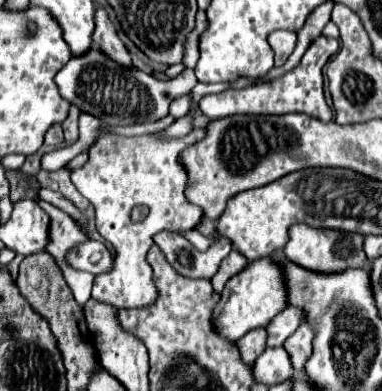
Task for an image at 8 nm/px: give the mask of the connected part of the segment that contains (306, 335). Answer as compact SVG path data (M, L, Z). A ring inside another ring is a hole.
M301 323L301 327L285 341L285 349L287 349L297 373L305 369L305 363L307 363L309 355L313 353L311 341L313 341L313 329L309 327L309 323Z

